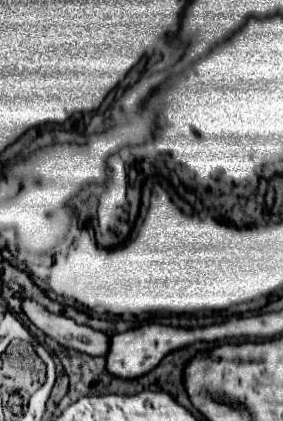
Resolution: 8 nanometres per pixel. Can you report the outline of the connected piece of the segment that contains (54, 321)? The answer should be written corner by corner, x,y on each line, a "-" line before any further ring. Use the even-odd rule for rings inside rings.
31,300
23,302
23,310
27,318
39,330
55,338
61,346
79,350
89,356
107,356
109,354
109,336
105,332
77,324
73,318
65,314
53,314
47,308
43,308
41,304
35,304

